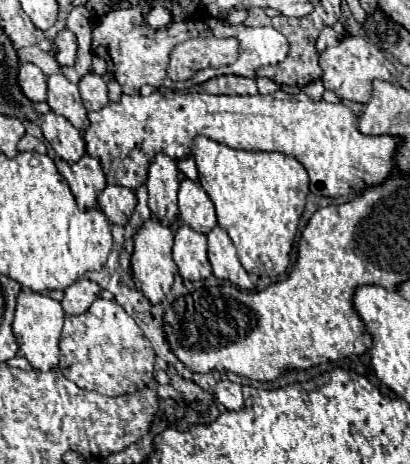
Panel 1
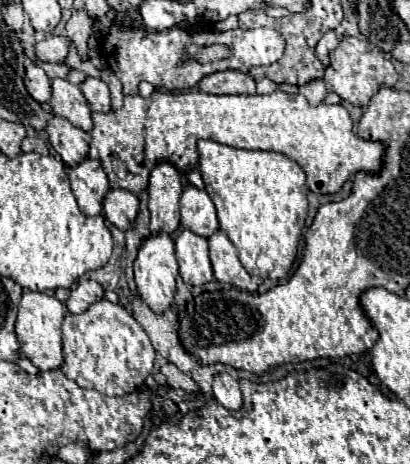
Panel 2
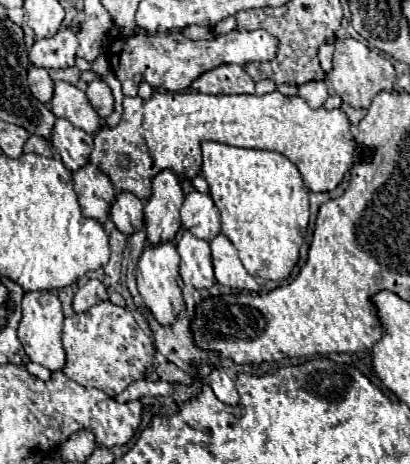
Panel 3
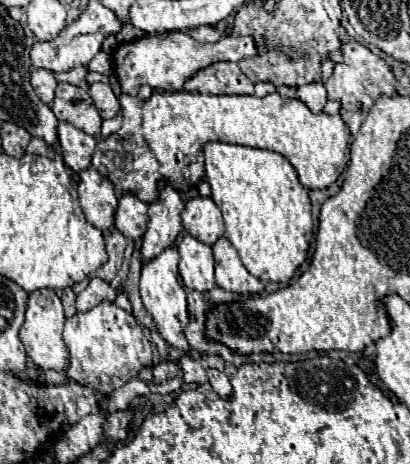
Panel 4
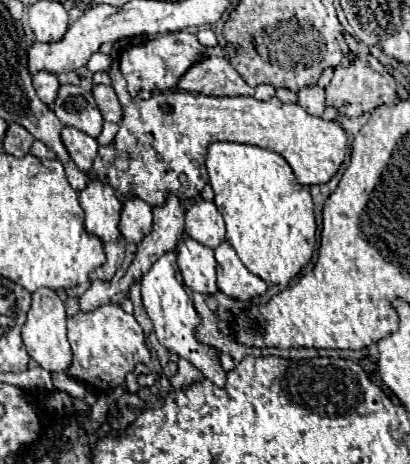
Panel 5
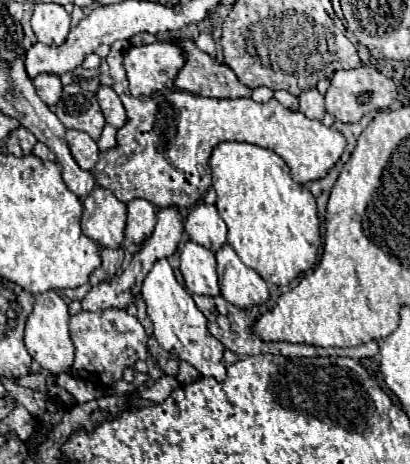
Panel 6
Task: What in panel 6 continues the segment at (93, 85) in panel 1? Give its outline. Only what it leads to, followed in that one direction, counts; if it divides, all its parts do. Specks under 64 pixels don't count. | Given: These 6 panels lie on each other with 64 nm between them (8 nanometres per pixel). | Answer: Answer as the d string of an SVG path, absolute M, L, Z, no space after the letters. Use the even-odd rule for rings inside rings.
M100 86L96 92L96 98L98 98L100 110L102 110L106 122L116 128L122 128L126 122L126 112L124 112L124 106L122 106L118 94L110 86Z

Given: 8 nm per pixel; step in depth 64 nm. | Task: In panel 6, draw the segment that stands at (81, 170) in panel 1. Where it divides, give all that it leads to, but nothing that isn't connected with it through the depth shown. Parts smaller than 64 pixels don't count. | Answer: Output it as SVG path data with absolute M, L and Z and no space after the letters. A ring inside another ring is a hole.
M96 186L84 200L84 216L82 216L82 232L96 240L100 246L118 248L124 240L126 226L126 204L116 200L116 196Z

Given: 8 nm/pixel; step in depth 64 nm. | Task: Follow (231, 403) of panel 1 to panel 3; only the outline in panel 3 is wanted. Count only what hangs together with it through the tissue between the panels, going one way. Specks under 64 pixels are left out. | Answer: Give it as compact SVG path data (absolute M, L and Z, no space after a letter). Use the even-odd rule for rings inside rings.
M212 372L210 374L210 388L214 390L216 398L226 406L238 406L240 396L236 392L234 380L226 372Z

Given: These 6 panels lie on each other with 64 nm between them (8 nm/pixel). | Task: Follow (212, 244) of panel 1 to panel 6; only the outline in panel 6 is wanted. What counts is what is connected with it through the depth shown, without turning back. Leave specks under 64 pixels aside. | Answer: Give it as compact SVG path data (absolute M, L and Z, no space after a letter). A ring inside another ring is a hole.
M230 244L216 252L218 284L222 296L238 308L250 308L268 300L268 286L258 272L244 266Z

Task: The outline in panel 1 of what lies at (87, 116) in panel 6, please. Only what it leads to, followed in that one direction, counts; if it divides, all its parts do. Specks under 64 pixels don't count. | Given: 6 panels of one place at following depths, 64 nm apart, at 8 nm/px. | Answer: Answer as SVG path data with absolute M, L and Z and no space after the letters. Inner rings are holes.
M62 74L48 76L48 100L46 102L54 114L60 114L66 120L70 120L74 128L78 130L88 128L86 108L82 106L78 86L66 80Z

